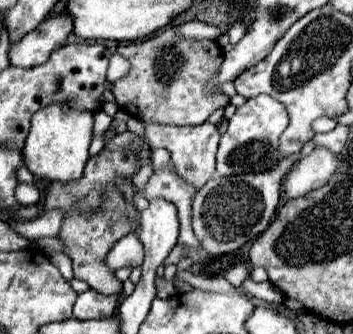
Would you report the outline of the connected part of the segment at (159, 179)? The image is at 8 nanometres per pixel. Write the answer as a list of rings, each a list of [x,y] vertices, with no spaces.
[[[162,170],[162,172],[152,174],[152,178],[148,180],[148,184],[144,186],[144,196],[146,196],[146,200],[166,198],[166,200],[174,202],[176,208],[178,208],[178,218],[180,218],[178,244],[184,244],[184,246],[190,246],[190,248],[198,246],[198,240],[196,240],[196,236],[192,232],[191,225],[191,204],[194,196],[194,188],[190,188],[178,174]]]

